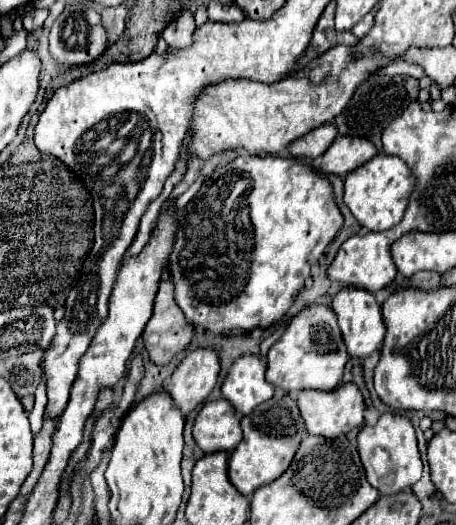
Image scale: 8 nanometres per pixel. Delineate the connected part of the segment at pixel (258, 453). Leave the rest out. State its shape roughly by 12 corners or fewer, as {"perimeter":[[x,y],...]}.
{"perimeter":[[284,395],[242,419],[228,477],[244,497],[290,467],[306,427]]}

